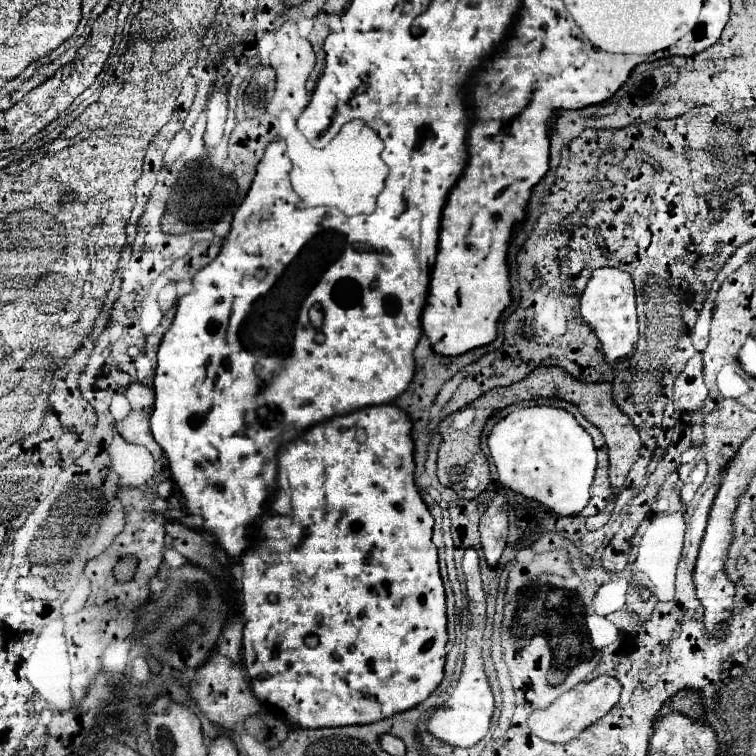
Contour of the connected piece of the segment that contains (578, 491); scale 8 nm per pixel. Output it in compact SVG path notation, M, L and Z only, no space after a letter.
M553 406L519 408L493 426L487 444L501 486L541 502L557 516L573 516L587 506L597 450L591 436L569 412Z

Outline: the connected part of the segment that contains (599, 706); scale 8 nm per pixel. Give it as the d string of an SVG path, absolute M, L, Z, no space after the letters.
M597 676L589 682L581 682L575 688L571 688L569 692L561 694L549 708L533 712L529 718L529 728L533 730L535 736L539 736L547 742L565 744L565 742L577 738L593 722L603 718L619 702L619 694L621 694L621 684L617 678L611 678L611 676Z

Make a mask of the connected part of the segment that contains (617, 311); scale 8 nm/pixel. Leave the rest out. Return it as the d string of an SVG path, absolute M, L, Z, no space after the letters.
M597 268L581 294L581 316L601 342L605 362L613 364L619 358L629 356L637 344L637 312L635 312L635 288L627 272L619 268Z

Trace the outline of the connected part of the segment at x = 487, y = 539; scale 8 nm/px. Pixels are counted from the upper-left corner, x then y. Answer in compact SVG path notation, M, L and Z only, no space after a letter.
M497 494L479 522L483 554L489 566L495 566L507 544L507 500Z

